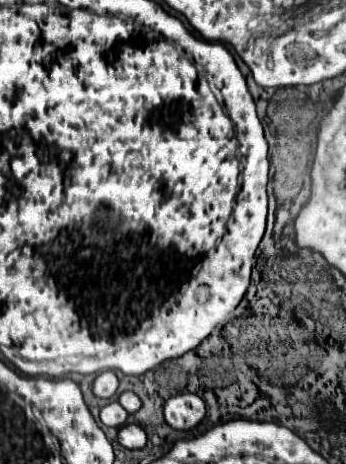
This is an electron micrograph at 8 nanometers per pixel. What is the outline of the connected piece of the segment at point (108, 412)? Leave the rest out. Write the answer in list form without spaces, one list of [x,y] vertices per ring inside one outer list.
[[[109,403],[101,409],[101,421],[107,427],[121,427],[127,421],[129,413],[119,403]]]

